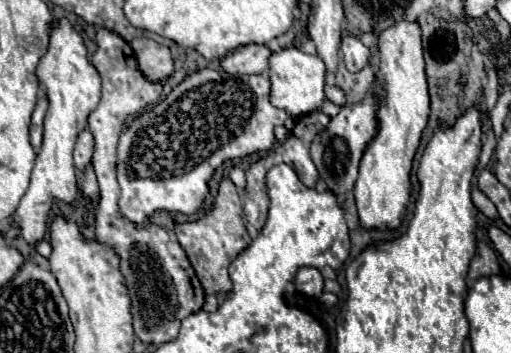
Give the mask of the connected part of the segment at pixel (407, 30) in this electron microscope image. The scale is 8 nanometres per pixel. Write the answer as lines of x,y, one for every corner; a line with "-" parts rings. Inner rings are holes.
403,16
399,22
379,32
377,38
379,68
375,72
373,90
377,96
379,128
373,140
363,150
353,194
357,200
359,220
365,228
397,228
403,222
403,214
411,194
409,172
413,166
415,150
419,148
421,134
427,126
429,92
419,22
411,22

